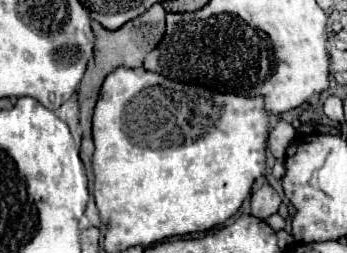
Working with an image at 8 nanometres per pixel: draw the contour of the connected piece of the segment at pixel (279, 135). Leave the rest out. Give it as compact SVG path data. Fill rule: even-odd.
M285 120L277 122L277 126L269 134L269 150L275 156L275 160L283 160L285 158L285 150L289 146L291 138L295 138L295 134L297 134L297 130L295 130L293 124L289 124Z

